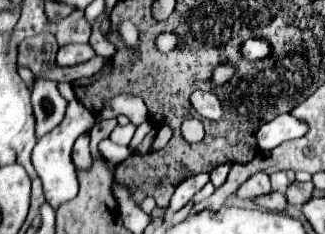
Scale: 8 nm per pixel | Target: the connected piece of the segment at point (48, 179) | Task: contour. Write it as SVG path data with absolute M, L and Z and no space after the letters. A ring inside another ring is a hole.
M76 98L69 102L63 121L56 126L50 134L37 140L33 150L33 166L43 182L45 198L51 208L59 208L63 202L69 202L77 196L79 184L77 184L77 170L73 166L72 149L76 139L95 124L95 114L85 108ZM89 115L89 118L88 118ZM93 116L93 117L92 117Z

